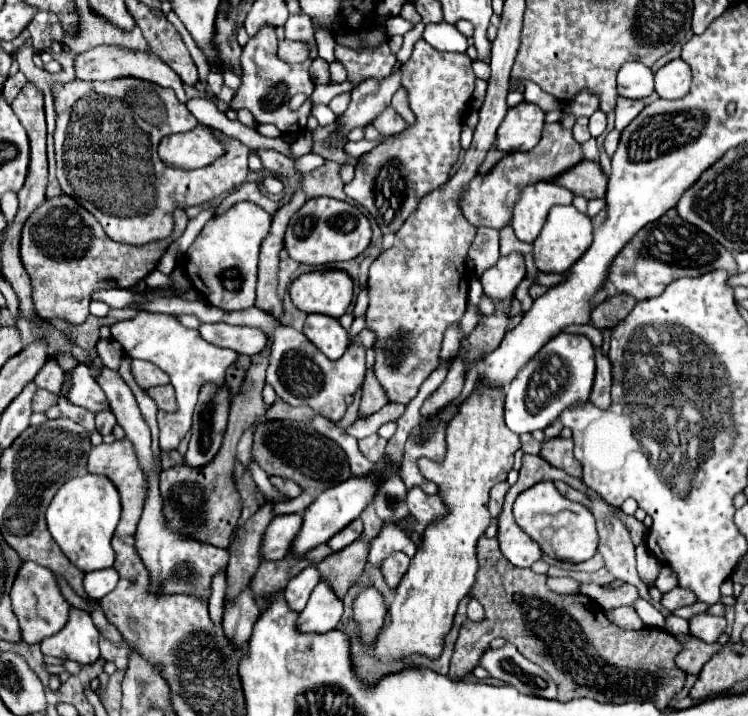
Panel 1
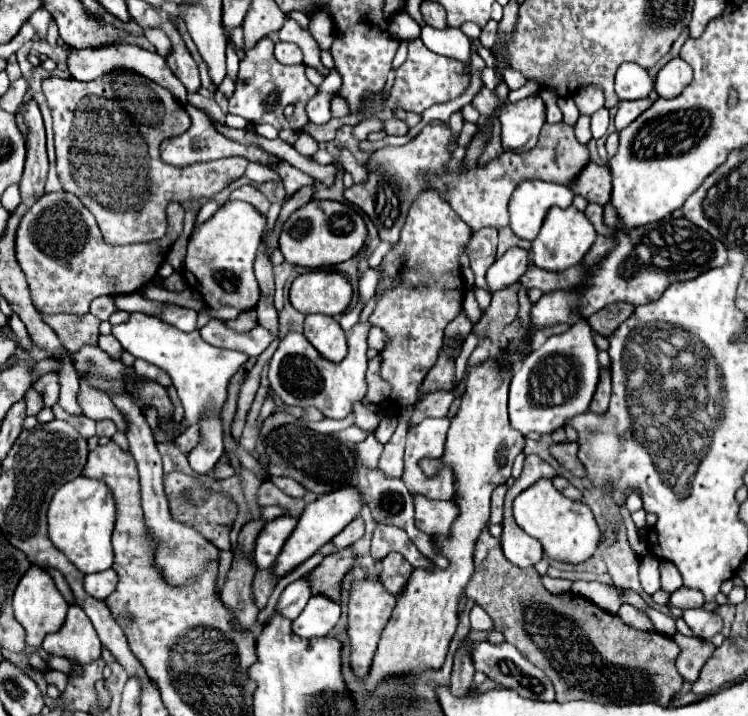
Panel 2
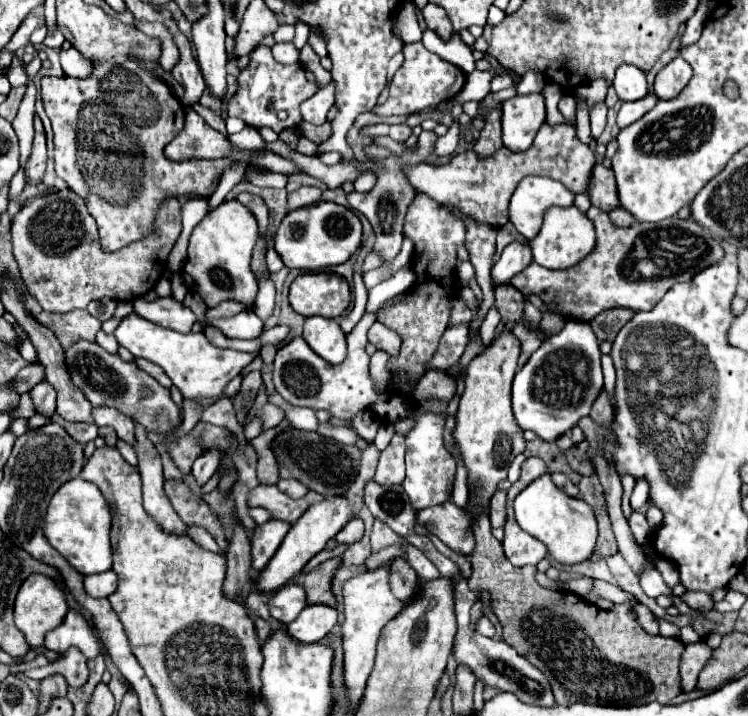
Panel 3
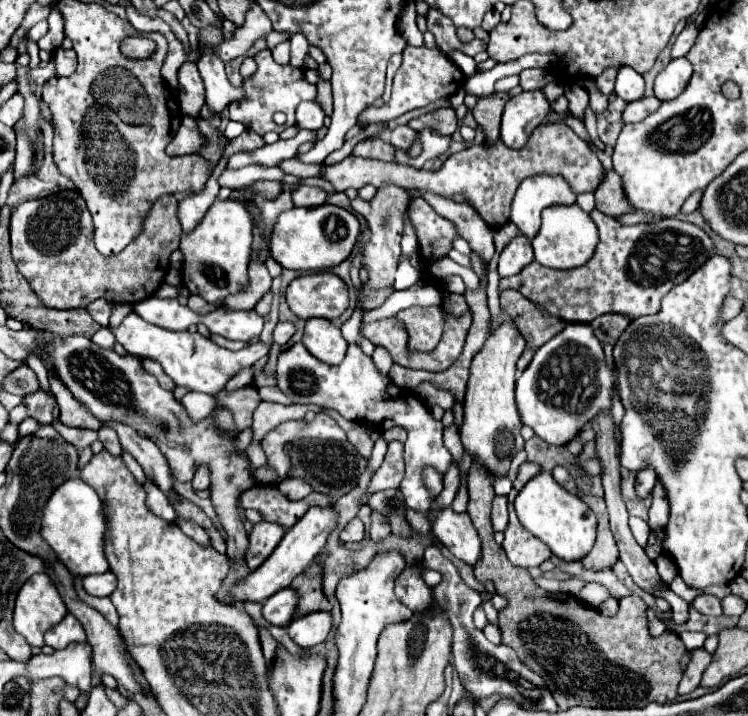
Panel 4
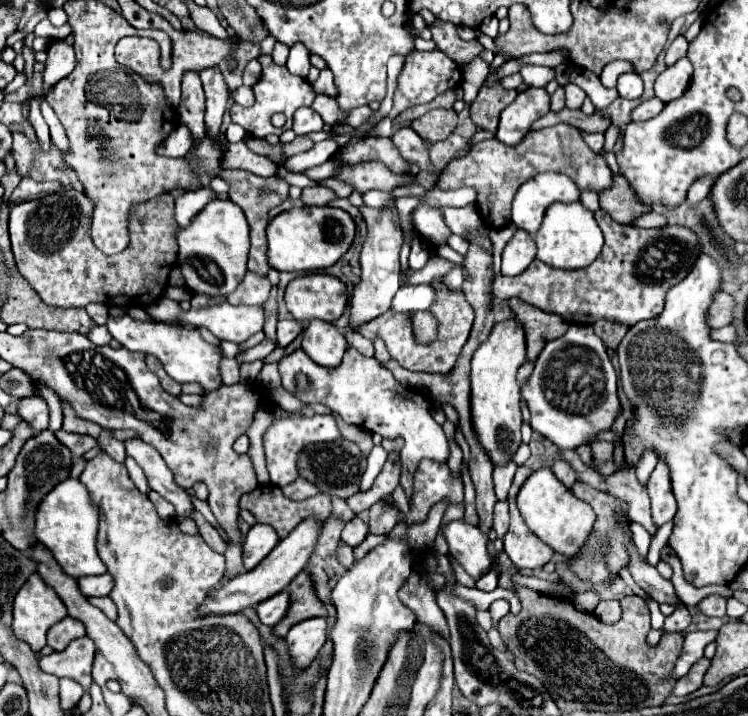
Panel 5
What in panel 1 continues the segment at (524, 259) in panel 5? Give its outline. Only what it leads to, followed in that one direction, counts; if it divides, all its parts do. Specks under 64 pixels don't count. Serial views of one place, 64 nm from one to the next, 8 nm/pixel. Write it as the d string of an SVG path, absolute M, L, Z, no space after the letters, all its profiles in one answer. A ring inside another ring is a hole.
M512 252L508 256L502 256L492 268L488 268L480 282L484 288L484 294L492 300L506 300L514 294L518 284L526 276L524 266L524 254Z

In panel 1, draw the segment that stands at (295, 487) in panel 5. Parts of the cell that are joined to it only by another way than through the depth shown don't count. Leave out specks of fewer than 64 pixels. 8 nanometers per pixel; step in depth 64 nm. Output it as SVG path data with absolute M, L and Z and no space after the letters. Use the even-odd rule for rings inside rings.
M270 476L270 482L274 484L274 488L276 488L280 494L284 494L284 496L288 496L288 498L296 498L296 496L302 494L302 488L300 488L296 482L288 480L288 478Z

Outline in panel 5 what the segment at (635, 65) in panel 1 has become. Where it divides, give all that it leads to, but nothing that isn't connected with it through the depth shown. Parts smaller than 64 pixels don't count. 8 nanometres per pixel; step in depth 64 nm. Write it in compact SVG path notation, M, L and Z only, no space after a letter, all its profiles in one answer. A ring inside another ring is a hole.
M636 72L622 74L618 78L618 92L622 98L628 98L628 100L640 98L642 96L642 78Z

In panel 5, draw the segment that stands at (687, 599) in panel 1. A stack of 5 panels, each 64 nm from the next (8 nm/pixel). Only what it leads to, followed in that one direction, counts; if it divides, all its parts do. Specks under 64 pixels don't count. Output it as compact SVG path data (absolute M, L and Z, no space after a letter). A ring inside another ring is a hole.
M710 594L698 606L706 616L720 616L722 618L722 616L726 616L726 600L728 598L724 598L720 594Z

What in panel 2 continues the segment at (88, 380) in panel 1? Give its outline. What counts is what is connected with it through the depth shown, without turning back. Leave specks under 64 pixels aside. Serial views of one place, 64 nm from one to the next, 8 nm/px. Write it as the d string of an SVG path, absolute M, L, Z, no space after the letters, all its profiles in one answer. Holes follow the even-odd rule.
M80 380L78 402L80 402L84 414L88 418L92 418L94 422L98 422L98 420L112 420L120 432L128 430L126 420L122 418L120 410L112 404L112 400L108 400L108 396L104 392L88 386L86 380Z

